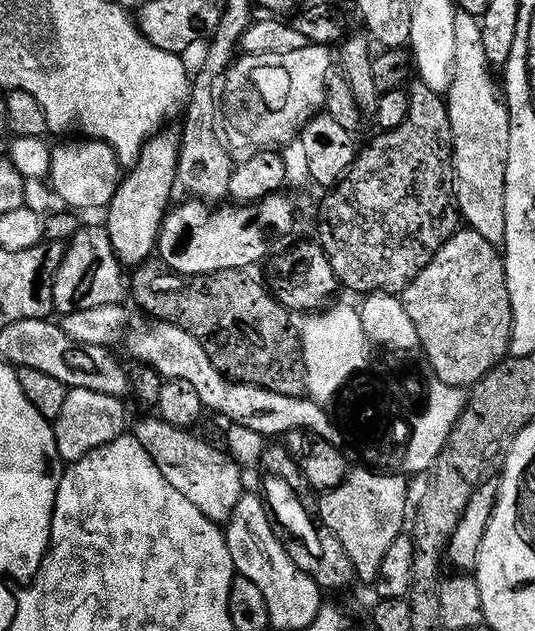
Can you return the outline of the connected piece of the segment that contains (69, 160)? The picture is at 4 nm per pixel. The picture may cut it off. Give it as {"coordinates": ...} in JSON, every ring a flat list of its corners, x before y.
{"coordinates":[[74,139,78,141,66,141,63,145,54,145,50,150,50,172,48,174,48,184,54,191,54,196,59,202,63,201,63,206,74,211,82,209,98,209,109,205,115,187,120,180,120,166,118,157,112,151,112,147,103,141,93,139]]}

